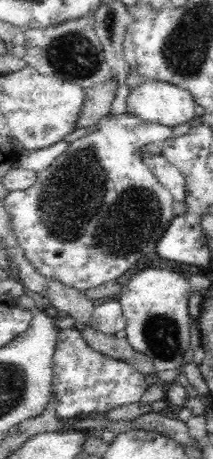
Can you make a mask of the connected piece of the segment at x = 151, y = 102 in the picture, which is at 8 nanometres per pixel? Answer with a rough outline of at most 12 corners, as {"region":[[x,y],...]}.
{"region":[[151,79],[130,90],[127,112],[175,127],[195,120],[193,95]]}

